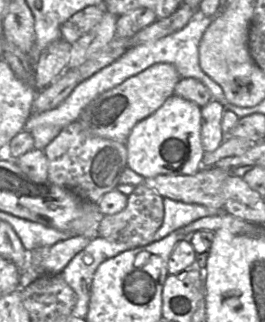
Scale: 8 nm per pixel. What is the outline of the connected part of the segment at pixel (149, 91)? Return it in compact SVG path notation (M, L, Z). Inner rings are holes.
M156 63L99 95L83 109L77 121L93 135L125 144L132 128L174 95L175 85L180 79L172 64Z

